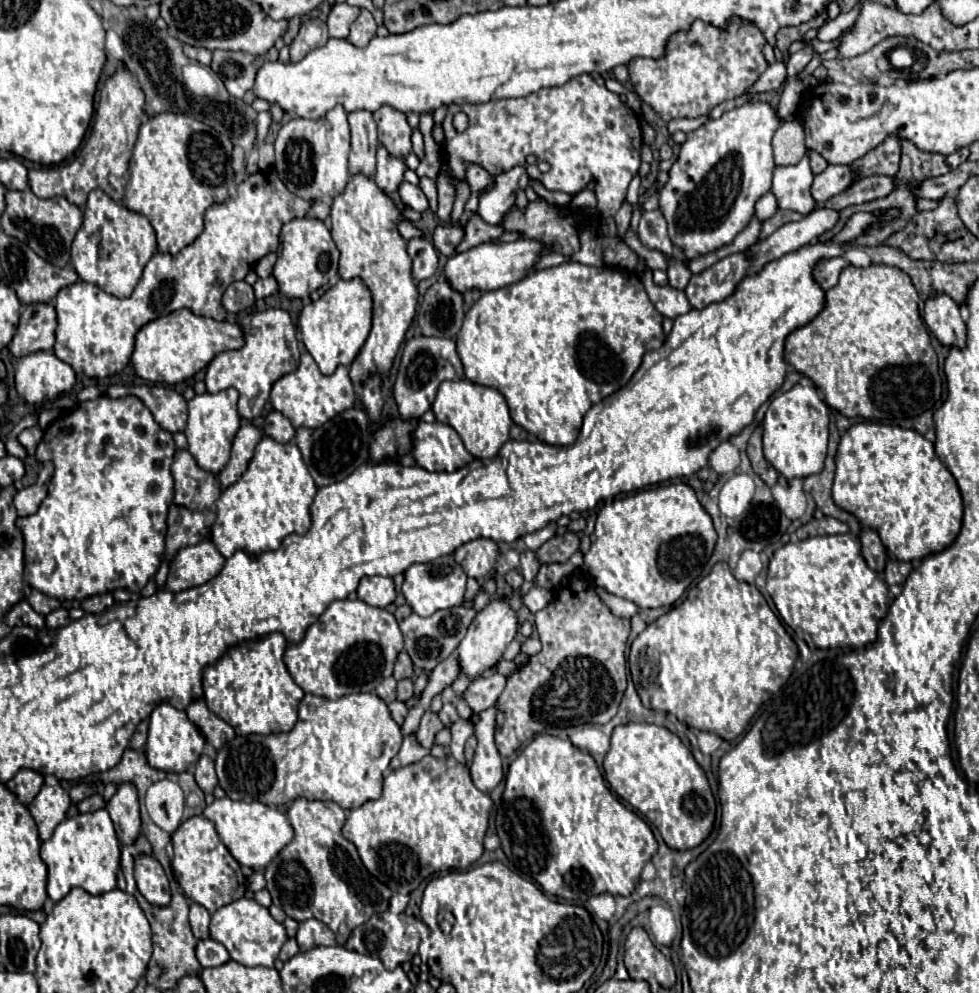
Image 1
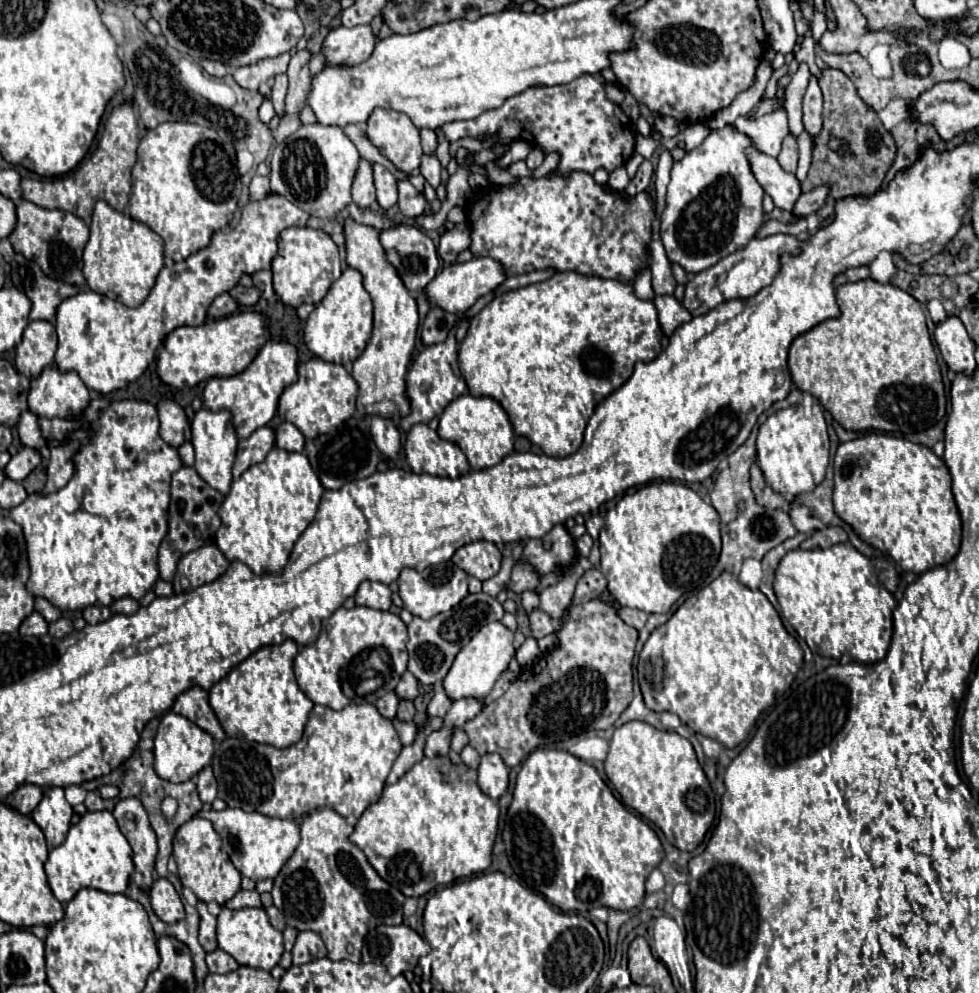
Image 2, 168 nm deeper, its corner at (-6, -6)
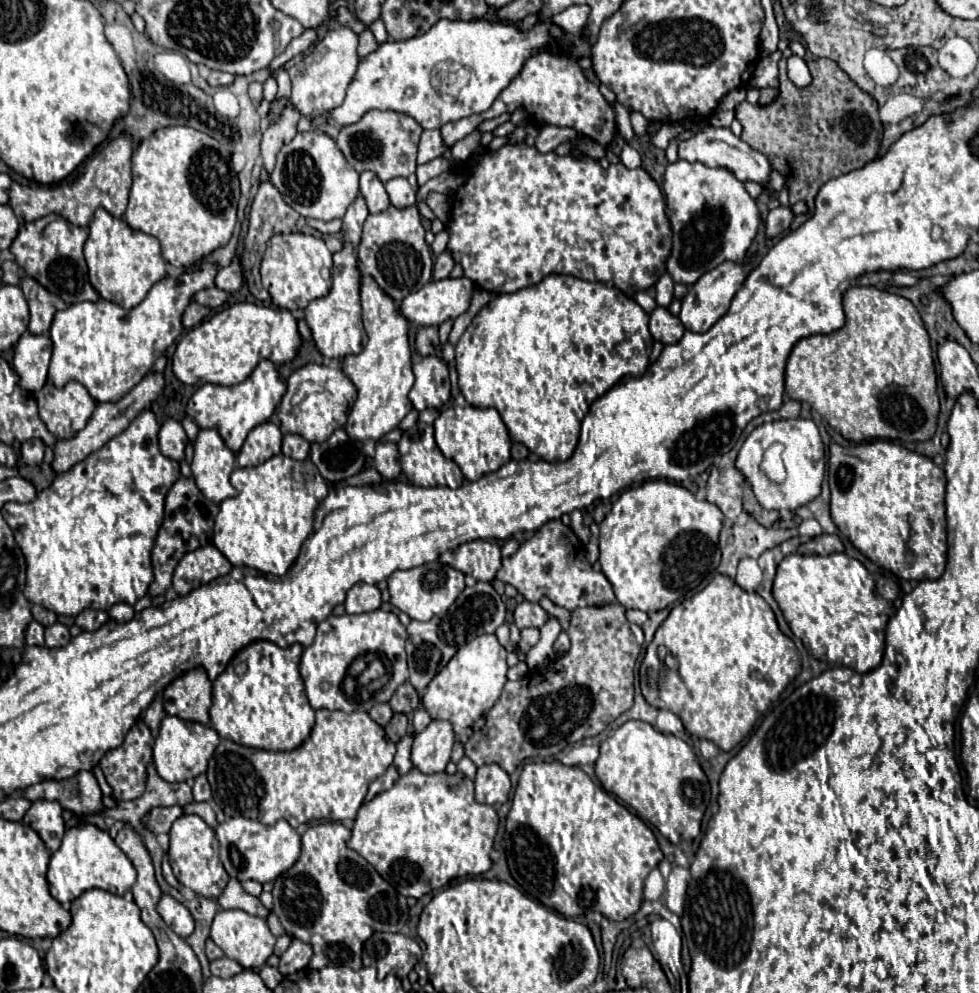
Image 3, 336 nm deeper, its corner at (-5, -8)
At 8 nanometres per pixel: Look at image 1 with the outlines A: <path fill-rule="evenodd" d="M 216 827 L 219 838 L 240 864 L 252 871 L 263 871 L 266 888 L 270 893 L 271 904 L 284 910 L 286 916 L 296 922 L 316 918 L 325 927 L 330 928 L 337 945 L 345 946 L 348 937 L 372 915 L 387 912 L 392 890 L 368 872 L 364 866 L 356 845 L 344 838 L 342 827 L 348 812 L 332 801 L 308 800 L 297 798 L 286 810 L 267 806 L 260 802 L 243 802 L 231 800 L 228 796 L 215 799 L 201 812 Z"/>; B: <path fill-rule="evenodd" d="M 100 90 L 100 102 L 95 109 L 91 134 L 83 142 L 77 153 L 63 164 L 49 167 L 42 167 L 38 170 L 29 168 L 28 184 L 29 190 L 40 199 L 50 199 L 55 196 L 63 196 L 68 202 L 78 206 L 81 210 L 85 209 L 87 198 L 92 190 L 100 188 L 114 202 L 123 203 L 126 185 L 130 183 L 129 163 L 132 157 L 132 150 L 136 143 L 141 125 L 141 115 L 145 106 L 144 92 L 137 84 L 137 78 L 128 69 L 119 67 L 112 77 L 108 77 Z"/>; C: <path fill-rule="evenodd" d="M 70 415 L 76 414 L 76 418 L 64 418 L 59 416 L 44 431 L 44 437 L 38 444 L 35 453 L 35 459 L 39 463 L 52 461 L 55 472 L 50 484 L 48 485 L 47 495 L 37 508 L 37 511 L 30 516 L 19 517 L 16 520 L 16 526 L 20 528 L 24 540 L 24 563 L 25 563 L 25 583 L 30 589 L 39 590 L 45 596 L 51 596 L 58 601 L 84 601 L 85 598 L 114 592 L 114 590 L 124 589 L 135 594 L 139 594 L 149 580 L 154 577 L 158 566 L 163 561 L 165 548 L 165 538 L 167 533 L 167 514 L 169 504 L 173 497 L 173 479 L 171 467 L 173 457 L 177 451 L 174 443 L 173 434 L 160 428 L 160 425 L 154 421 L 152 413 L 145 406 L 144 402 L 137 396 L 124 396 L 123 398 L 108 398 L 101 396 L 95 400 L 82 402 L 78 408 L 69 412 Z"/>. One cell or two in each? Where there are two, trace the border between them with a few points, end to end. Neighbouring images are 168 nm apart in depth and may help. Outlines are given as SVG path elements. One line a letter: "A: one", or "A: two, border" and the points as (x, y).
A: two, border (285, 811), (293, 831), (292, 839), (263, 870)
B: one
C: one

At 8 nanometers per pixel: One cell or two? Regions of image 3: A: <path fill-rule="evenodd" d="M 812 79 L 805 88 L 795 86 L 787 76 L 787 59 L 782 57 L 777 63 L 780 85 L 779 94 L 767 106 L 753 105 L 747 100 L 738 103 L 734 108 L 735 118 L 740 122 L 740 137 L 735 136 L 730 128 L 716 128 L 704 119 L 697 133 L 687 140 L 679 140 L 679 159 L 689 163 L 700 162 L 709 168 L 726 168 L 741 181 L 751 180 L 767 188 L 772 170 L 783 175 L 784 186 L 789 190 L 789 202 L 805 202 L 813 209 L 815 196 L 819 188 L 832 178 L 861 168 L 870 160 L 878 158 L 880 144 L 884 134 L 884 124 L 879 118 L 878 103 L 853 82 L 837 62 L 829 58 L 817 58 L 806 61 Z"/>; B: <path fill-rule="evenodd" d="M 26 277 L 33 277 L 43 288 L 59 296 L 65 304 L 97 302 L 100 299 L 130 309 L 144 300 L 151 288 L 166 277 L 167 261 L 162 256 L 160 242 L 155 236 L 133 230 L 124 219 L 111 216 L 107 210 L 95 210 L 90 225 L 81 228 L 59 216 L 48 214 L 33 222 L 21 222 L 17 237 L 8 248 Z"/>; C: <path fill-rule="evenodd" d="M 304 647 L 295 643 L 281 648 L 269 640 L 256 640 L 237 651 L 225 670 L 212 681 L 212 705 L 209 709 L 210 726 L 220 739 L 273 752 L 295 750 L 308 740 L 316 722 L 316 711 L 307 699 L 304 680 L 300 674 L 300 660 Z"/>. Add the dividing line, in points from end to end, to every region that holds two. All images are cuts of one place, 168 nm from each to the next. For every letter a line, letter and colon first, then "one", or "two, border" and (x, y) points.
A: two, border (739, 137), (754, 149), (760, 151), (766, 157), (772, 169)
B: two, border (88, 227), (88, 234), (83, 245), (83, 256), (87, 266), (88, 280), (100, 298)
C: one

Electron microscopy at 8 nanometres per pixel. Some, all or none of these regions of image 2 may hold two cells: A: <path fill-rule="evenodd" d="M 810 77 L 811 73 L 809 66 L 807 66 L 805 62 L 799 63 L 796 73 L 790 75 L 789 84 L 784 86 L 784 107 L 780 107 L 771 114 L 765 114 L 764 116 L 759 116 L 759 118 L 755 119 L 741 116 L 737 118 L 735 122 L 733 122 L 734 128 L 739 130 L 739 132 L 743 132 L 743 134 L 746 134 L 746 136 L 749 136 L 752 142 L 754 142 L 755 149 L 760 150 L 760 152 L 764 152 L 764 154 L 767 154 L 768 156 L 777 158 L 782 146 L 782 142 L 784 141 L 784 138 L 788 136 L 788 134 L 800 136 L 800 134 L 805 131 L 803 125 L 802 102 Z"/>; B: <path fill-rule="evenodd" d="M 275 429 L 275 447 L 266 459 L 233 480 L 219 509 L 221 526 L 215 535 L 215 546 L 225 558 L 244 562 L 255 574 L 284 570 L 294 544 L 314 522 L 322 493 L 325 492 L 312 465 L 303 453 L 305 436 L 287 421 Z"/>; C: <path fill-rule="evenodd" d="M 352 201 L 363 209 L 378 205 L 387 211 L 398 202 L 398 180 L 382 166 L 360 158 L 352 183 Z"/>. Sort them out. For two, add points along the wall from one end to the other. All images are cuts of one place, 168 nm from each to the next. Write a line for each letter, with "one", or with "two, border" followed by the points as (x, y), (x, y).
A: two, border (783, 107), (787, 114), (790, 133)
B: two, border (275, 447), (289, 451), (302, 452)
C: two, border (373, 163), (372, 175), (376, 204)

